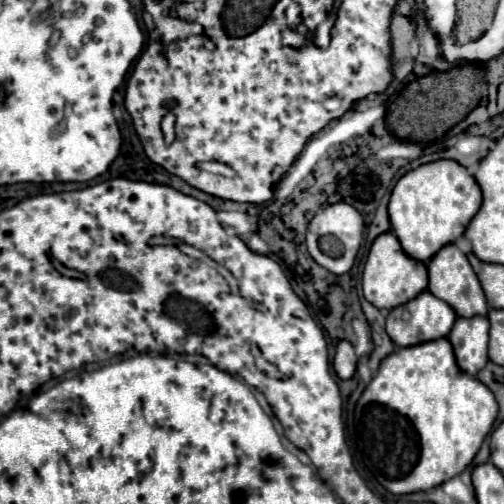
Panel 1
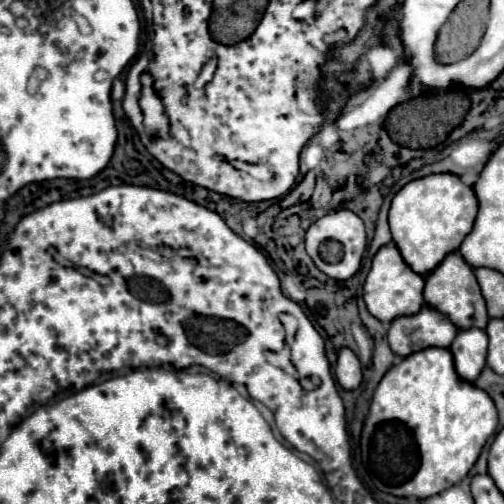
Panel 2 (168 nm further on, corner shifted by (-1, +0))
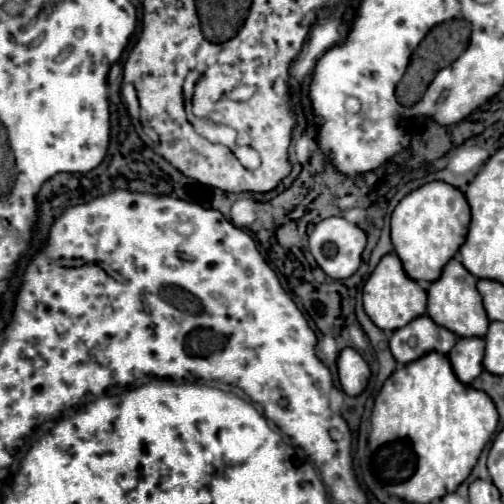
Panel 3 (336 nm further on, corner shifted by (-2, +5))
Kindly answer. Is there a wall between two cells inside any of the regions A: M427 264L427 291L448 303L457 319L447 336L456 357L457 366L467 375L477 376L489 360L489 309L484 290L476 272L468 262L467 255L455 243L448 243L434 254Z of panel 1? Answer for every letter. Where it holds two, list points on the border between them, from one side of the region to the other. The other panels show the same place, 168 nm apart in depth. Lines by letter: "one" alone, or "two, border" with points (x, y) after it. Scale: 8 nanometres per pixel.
A: two, border (486, 316), (474, 314), (470, 317), (457, 317)

